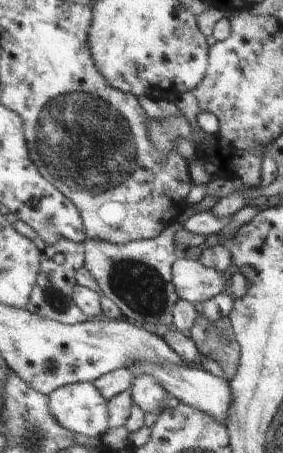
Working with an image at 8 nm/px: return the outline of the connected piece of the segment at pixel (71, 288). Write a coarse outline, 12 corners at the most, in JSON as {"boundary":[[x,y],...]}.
{"boundary":[[85,244],[45,246],[27,310],[67,326],[93,322],[73,300]]}

